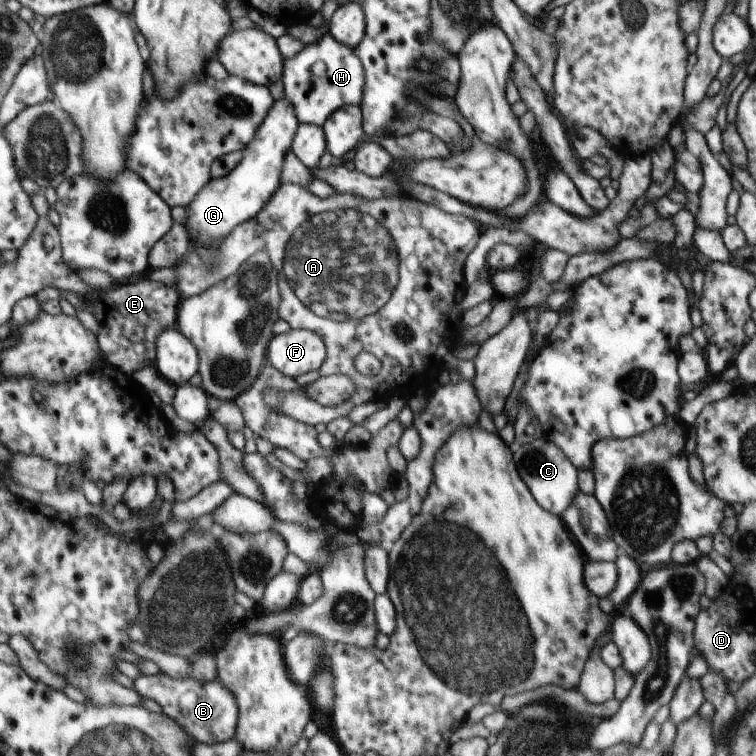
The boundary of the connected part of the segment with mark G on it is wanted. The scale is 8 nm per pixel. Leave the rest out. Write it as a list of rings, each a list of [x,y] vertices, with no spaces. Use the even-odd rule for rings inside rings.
[[[286,97],[276,100],[262,120],[254,140],[244,148],[240,164],[219,180],[206,184],[194,200],[186,207],[187,221],[184,224],[190,236],[191,245],[220,248],[222,240],[243,222],[252,220],[264,208],[270,197],[281,185],[281,174],[286,152],[291,150],[292,140],[299,122],[294,108]]]

